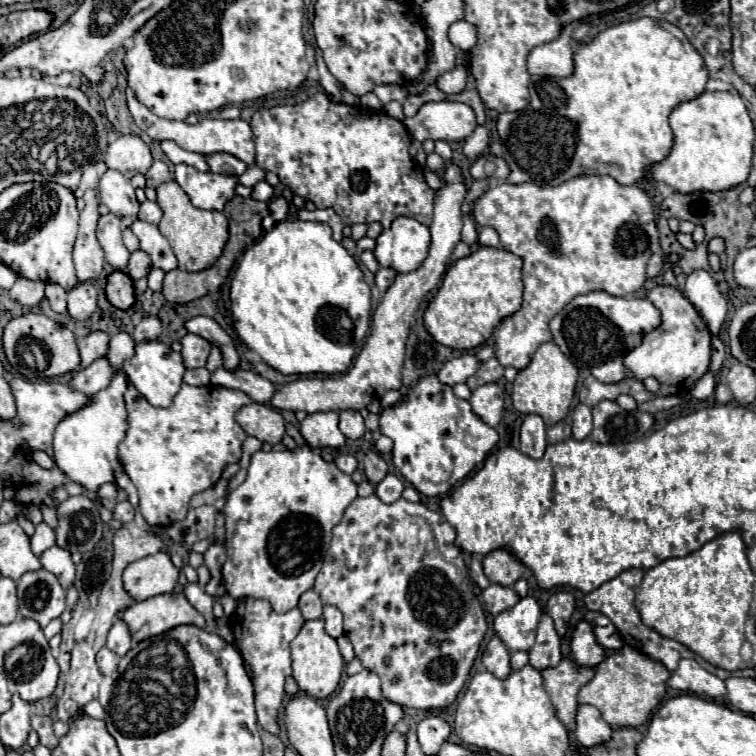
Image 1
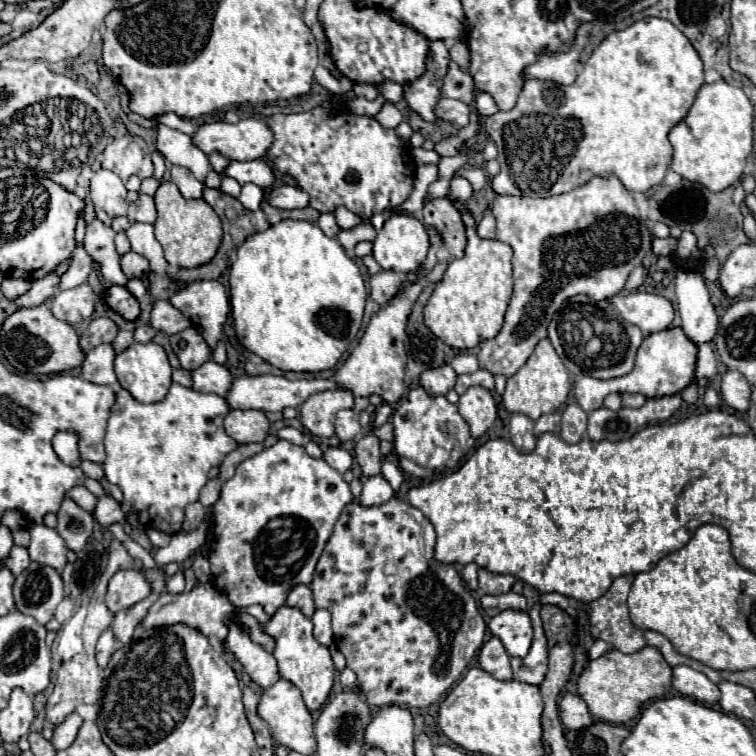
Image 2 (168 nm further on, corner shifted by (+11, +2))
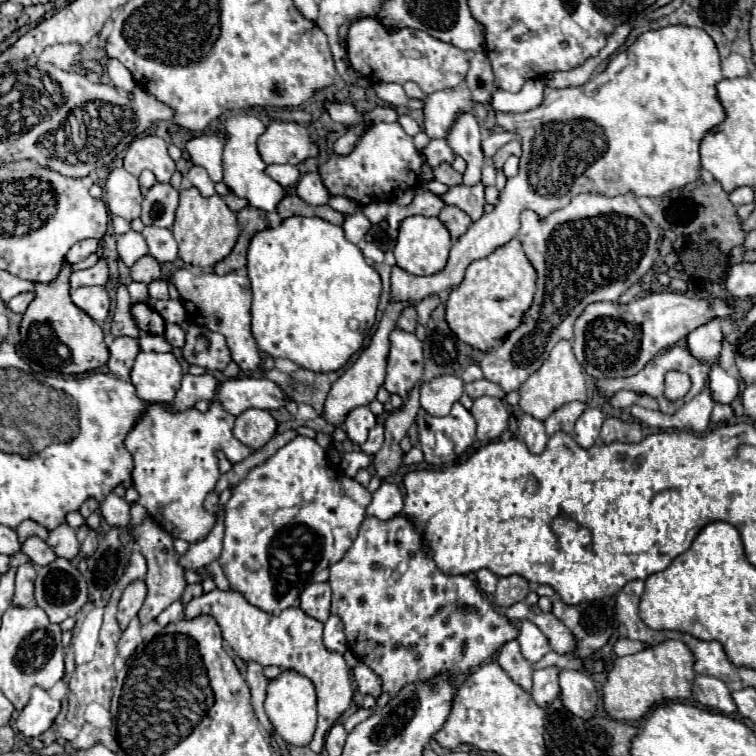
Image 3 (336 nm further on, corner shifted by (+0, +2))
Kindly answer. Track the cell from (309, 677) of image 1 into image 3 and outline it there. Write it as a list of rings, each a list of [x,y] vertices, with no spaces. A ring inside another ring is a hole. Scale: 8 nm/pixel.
[[[212,590],[198,598],[192,598],[184,606],[184,618],[192,620],[200,614],[210,614],[224,632],[224,640],[228,646],[242,658],[258,662],[260,666],[274,664],[282,670],[292,670],[312,680],[318,694],[318,728],[310,742],[310,750],[320,754],[324,748],[324,734],[330,726],[344,714],[352,700],[352,686],[348,676],[348,664],[342,654],[332,652],[322,642],[322,622],[310,618],[300,608],[288,608],[282,614],[268,614],[252,604],[236,590]]]

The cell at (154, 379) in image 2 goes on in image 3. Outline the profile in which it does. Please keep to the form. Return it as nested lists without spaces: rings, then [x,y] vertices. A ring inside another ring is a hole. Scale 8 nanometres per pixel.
[[[140,352],[132,366],[132,384],[144,402],[168,404],[180,390],[182,366],[172,352]]]

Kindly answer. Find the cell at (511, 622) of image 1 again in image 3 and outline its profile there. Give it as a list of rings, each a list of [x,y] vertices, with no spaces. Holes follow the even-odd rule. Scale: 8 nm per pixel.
[[[518,620],[514,624],[516,624],[516,630],[518,630],[516,640],[518,640],[526,660],[538,662],[546,652],[550,652],[548,638],[540,632],[540,628],[536,624],[532,624],[530,620]]]

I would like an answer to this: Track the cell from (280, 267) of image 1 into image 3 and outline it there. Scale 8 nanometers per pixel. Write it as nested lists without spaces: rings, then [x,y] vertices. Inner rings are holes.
[[[292,216],[278,228],[258,232],[248,246],[246,258],[252,282],[252,334],[258,348],[274,358],[288,358],[312,372],[340,370],[362,346],[364,334],[370,332],[382,290],[378,272],[366,264],[360,248],[348,242],[336,224],[322,218]]]

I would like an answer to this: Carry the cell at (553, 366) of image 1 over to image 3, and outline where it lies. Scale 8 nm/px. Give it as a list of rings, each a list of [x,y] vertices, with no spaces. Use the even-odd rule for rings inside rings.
[[[560,340],[552,352],[548,354],[546,362],[520,386],[520,408],[526,414],[532,414],[538,420],[546,420],[556,408],[580,400],[586,400],[586,380],[584,380],[584,368],[578,364],[578,360],[572,354],[572,346],[568,340]]]

